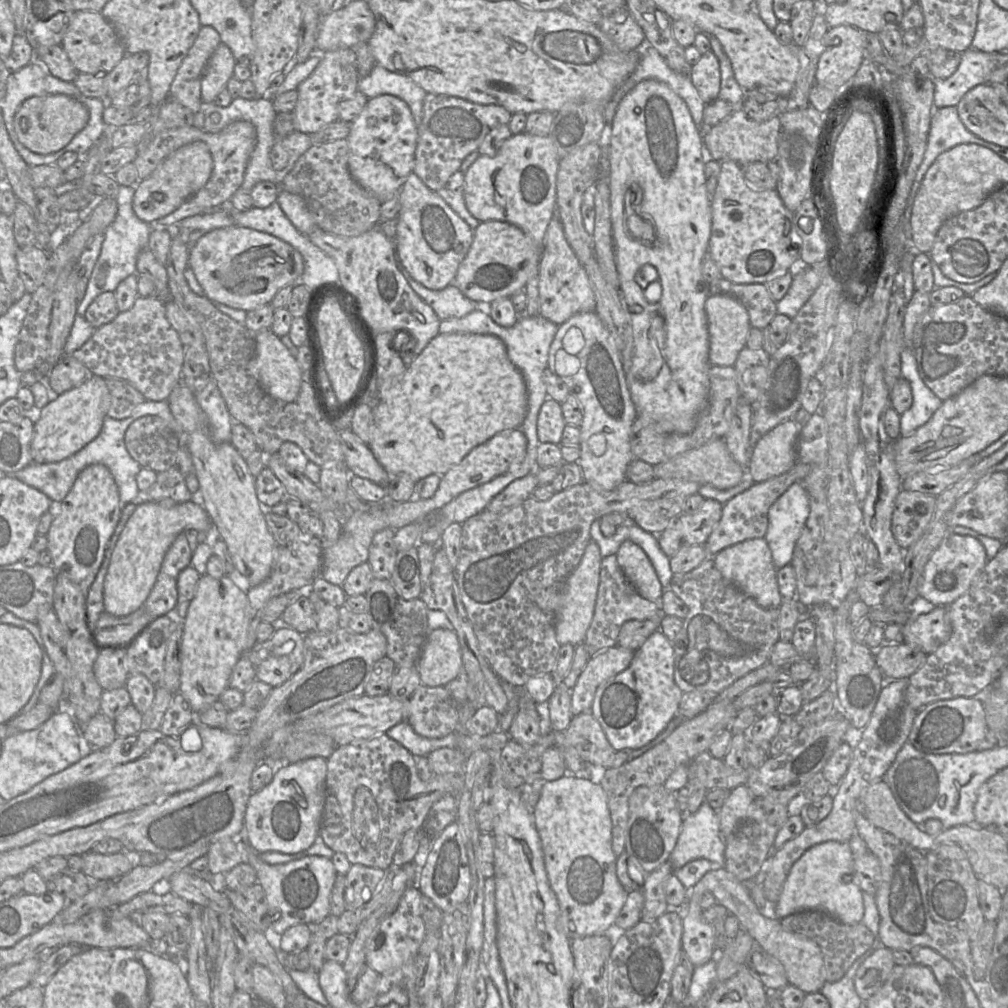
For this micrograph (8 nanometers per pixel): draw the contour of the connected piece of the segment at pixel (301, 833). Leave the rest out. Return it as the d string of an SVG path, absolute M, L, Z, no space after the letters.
M313 757L297 763L264 760L275 771L272 781L248 800L244 826L248 843L258 853L294 854L308 849L319 834L326 799L327 759Z

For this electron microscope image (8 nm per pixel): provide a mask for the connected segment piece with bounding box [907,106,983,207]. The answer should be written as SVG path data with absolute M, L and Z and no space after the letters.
M956 106L935 108L930 124L927 147L917 170L907 207L912 207L922 180L936 158L959 144L978 144L983 139L970 132L959 118Z

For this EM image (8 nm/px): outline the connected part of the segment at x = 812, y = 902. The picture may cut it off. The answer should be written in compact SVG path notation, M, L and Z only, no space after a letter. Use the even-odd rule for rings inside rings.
M828 841L809 848L791 867L781 895L773 905L773 917L780 921L791 914L810 910L823 911L843 924L860 923L864 916L863 891L854 882L853 875L854 855L848 842ZM844 874L849 874L852 878L852 881L848 884L842 882Z

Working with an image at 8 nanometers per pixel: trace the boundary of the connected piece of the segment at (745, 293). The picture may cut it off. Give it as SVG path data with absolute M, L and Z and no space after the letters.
M721 278L708 289L709 295L726 294L736 298L747 310L751 327L763 330L777 315L776 302L764 284L736 284Z

